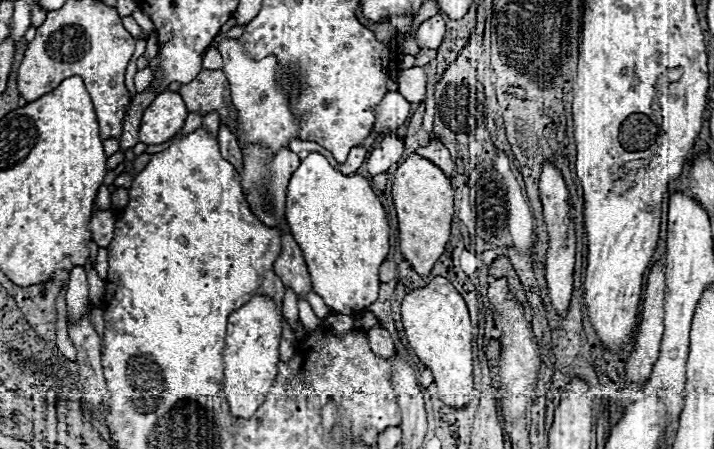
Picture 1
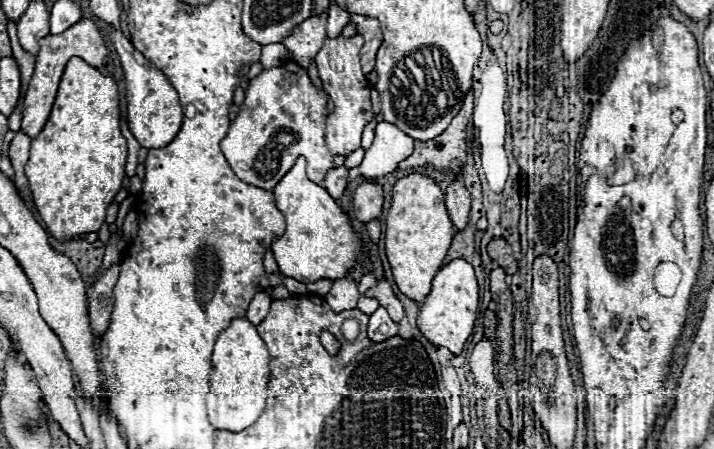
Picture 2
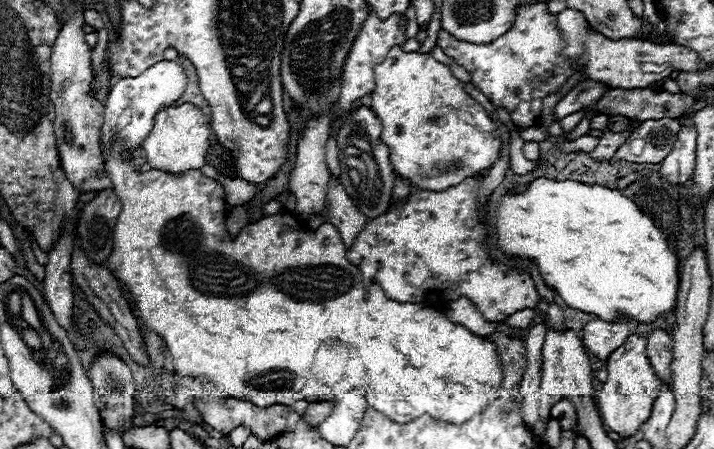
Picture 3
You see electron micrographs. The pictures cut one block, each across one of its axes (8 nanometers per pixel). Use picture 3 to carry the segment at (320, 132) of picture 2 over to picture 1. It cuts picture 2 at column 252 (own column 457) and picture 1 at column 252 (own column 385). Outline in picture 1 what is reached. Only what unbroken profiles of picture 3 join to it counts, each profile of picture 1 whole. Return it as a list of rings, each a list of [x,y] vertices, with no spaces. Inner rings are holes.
[[[224,40],[218,46],[222,60],[224,60],[224,74],[230,82],[230,92],[232,92],[232,104],[238,110],[238,132],[240,138],[246,144],[262,144],[272,148],[274,152],[280,146],[288,146],[292,138],[296,138],[298,132],[298,122],[296,118],[288,112],[286,98],[276,90],[276,58],[266,56],[262,60],[252,60],[244,52],[242,44],[238,40]]]

